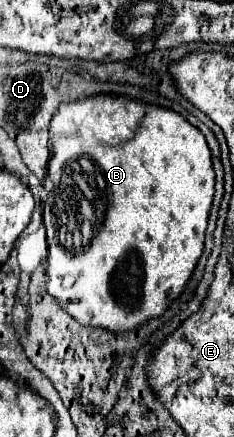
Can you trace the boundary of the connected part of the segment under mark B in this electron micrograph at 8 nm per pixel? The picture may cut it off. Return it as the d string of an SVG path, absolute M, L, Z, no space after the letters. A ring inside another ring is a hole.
M95 95L81 101L61 103L57 115L51 119L49 125L49 141L53 155L49 159L47 177L43 181L43 187L47 191L47 197L43 201L43 223L47 227L47 247L49 247L47 293L55 299L55 303L63 311L67 311L79 325L85 327L103 327L107 331L127 333L141 327L149 319L161 317L169 309L171 301L185 291L205 247L205 229L213 201L215 173L211 163L211 151L205 143L203 133L171 109L145 105L139 101L131 101L127 97Z

